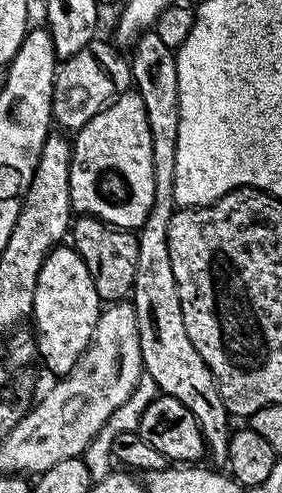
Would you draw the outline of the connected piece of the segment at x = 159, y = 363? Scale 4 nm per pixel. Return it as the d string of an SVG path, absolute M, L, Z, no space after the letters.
M146 29L132 44L129 68L133 74L133 87L143 97L143 109L147 109L147 125L151 125L151 169L155 173L155 201L147 221L136 232L139 245L139 261L135 261L135 281L131 302L137 318L141 366L144 374L154 379L158 392L175 397L199 421L199 429L205 438L208 454L217 463L224 464L229 457L231 416L223 405L223 397L213 382L211 369L199 357L199 349L191 345L187 337L187 325L183 325L183 305L179 305L179 289L175 285L175 273L171 269L171 249L167 249L167 225L175 210L175 149L179 133L179 73L174 48L163 45L163 40L152 29Z

